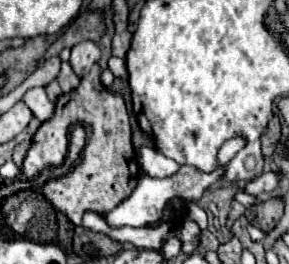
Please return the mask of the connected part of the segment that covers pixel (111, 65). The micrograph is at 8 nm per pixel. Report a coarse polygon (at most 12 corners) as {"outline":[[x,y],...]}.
{"outline":[[120,57],[108,59],[114,77],[126,81],[126,63]]}

